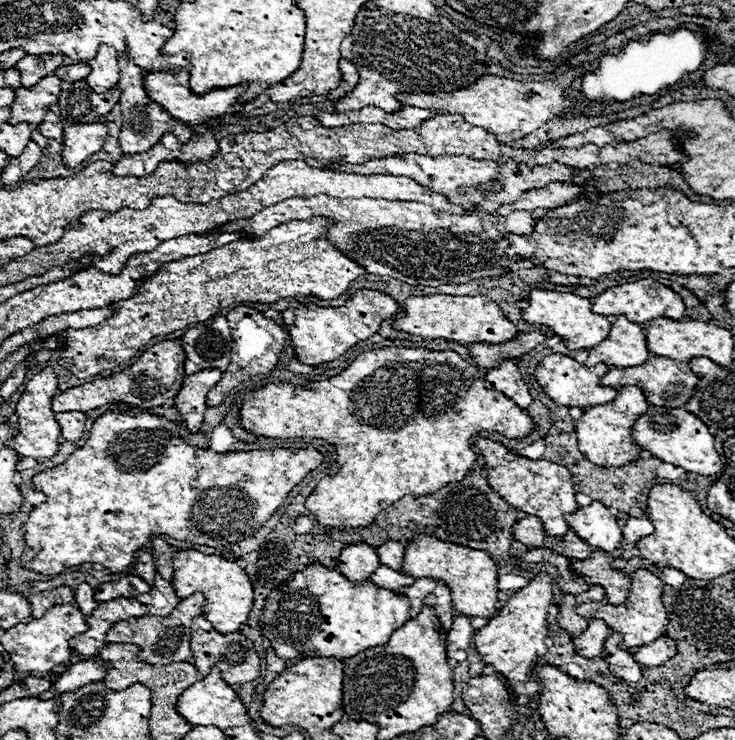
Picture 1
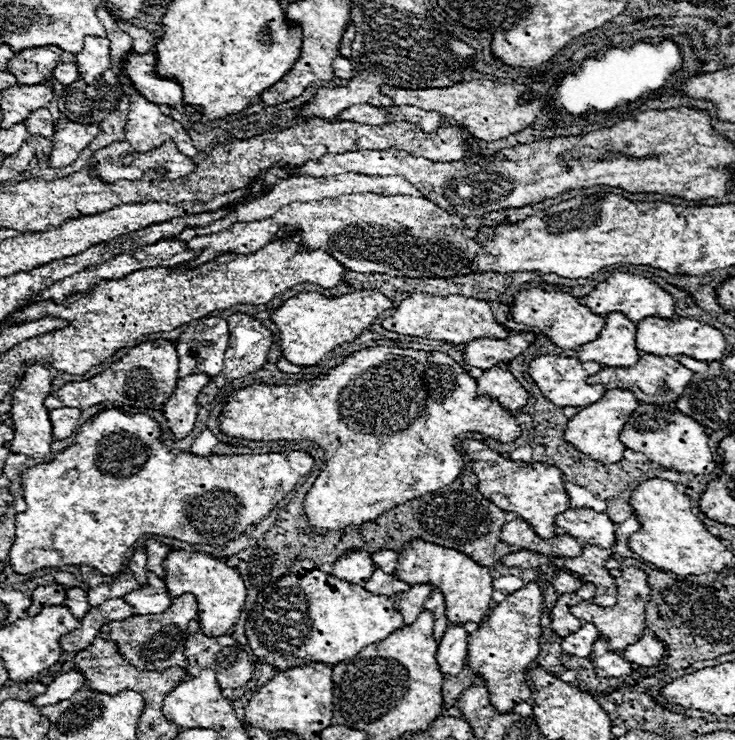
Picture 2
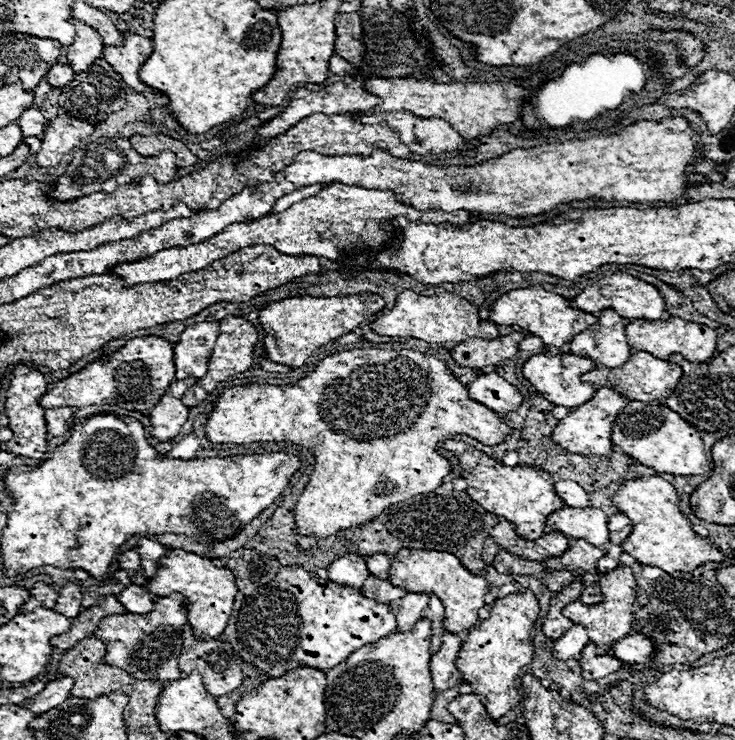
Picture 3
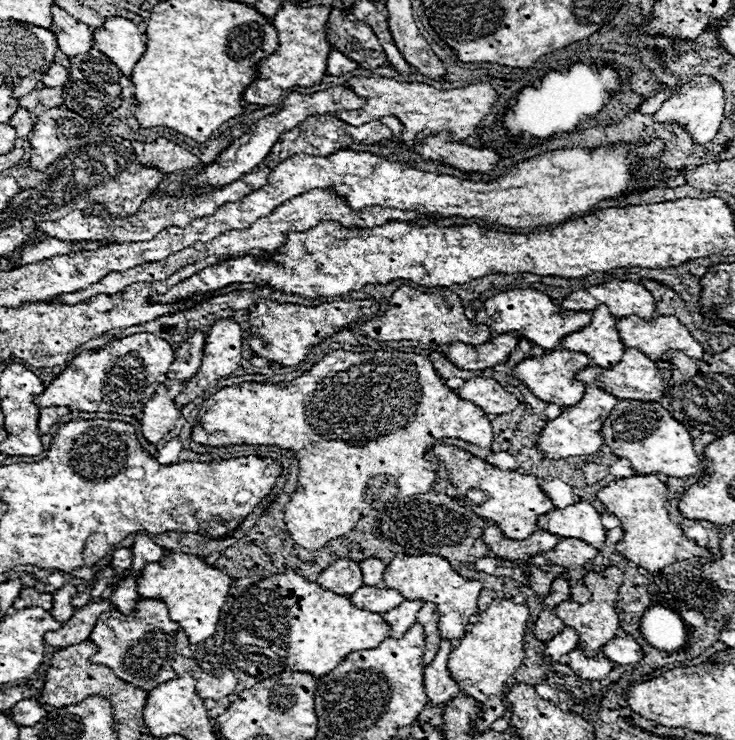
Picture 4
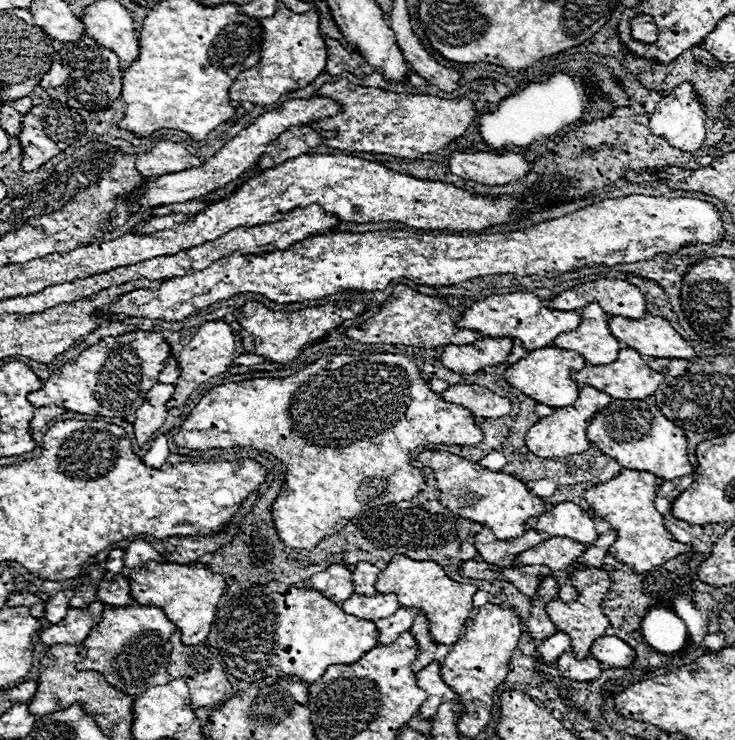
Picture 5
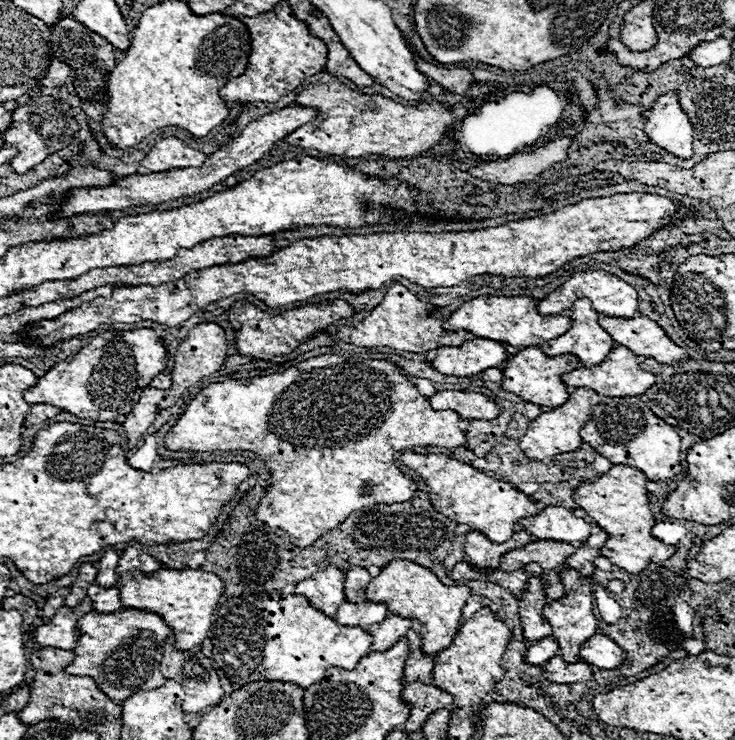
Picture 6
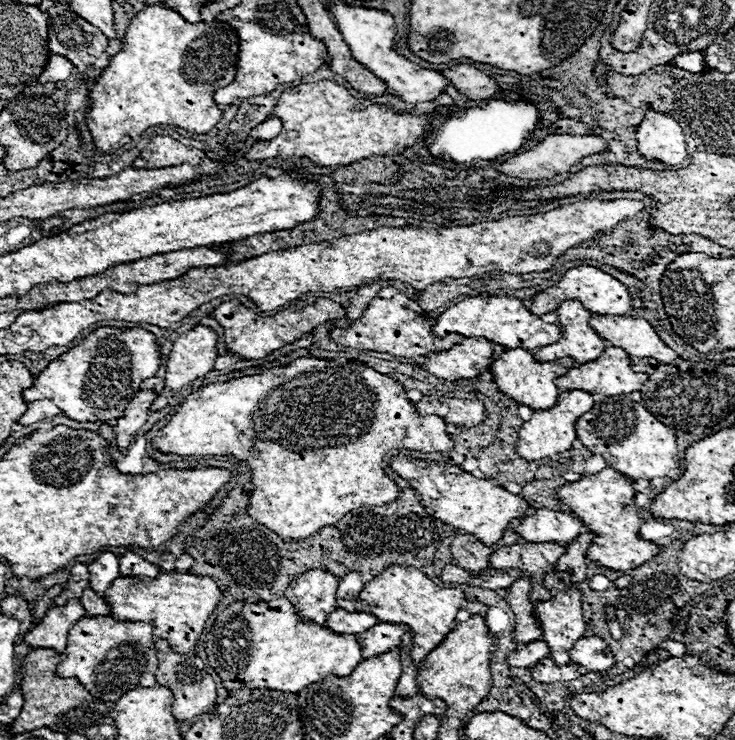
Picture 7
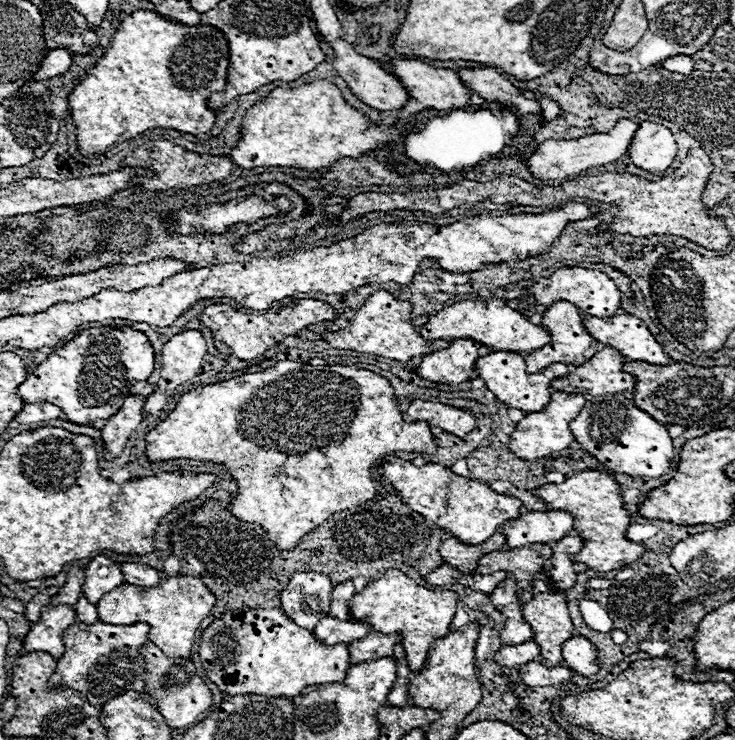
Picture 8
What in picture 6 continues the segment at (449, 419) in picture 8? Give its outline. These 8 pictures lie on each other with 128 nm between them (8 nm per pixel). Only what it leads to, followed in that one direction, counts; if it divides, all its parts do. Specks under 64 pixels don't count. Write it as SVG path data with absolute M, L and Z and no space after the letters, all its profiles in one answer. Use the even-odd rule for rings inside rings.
M436 392L432 398L428 398L432 408L436 410L458 410L454 400L448 400L448 392ZM462 392L462 410L462 420L494 420L500 414L498 404L476 392Z

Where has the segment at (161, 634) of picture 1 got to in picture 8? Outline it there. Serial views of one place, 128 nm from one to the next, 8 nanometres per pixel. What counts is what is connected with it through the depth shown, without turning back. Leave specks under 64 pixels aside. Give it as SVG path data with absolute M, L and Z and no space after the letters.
M96 622L96 624L72 624L66 632L64 632L64 656L58 658L56 670L52 674L52 678L48 680L48 684L52 688L72 688L76 692L80 692L84 698L88 698L94 706L102 706L108 700L116 698L118 694L124 694L128 690L136 690L136 692L144 692L144 658L140 656L140 648L148 642L148 630L150 626L144 622L136 622L136 624L128 624L128 626L116 626L116 624L104 624L104 622Z

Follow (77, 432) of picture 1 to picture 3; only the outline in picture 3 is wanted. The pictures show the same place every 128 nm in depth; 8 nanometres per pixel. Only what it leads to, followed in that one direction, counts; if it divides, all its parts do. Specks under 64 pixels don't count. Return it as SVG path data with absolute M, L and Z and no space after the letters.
M50 408L44 410L44 420L46 420L46 430L50 436L62 436L70 424L72 424L74 408Z

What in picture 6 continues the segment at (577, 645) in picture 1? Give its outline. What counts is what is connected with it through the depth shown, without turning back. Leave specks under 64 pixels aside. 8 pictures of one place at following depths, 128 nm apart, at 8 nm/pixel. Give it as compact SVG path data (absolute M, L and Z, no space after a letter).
M542 638L542 640L538 640L538 642L534 642L530 648L528 648L528 652L526 652L526 656L524 656L524 662L526 664L534 664L534 666L544 666L552 656L556 656L560 652L560 648L558 648L558 644L554 642L554 640L550 640L550 638Z

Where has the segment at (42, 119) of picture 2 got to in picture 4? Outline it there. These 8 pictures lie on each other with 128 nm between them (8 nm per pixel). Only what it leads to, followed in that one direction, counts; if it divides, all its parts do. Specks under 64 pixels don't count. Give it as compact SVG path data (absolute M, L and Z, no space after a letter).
M18 108L18 110L16 110L16 116L12 116L10 124L12 124L12 128L16 128L16 134L18 134L18 138L26 138L26 136L32 132L34 118L32 118L32 114L30 114L28 110L24 110L24 108Z

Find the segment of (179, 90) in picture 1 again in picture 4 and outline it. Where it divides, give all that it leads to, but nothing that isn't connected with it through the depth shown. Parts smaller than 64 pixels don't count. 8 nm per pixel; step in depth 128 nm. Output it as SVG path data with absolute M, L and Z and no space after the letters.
M122 16L104 18L104 28L94 30L94 46L104 52L126 76L130 76L132 68L146 52L144 36L132 20Z

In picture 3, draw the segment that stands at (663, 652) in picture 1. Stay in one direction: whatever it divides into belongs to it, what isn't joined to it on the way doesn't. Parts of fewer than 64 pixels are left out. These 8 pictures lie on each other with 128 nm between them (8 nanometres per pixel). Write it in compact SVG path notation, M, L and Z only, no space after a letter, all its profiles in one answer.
M632 634L612 646L612 656L626 664L644 664L654 658L654 644L642 634Z

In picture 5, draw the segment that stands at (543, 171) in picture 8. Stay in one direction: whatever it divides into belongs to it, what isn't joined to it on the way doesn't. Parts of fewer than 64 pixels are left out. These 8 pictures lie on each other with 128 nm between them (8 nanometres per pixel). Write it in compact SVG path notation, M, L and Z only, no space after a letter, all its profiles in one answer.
M516 152L450 154L450 170L456 176L464 180L474 180L478 184L488 184L488 186L498 186L498 184L504 186L508 182L518 182L532 170L532 166L534 162L524 160Z

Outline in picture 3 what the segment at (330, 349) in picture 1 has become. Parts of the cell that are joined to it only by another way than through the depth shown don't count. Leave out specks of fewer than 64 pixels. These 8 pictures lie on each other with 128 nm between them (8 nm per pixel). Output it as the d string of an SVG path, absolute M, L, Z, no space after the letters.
M354 294L354 296L336 296L336 298L312 298L296 296L280 302L272 302L258 312L260 326L264 330L264 348L270 360L290 368L302 366L304 360L320 346L352 332L368 316L384 310L386 304L378 294Z

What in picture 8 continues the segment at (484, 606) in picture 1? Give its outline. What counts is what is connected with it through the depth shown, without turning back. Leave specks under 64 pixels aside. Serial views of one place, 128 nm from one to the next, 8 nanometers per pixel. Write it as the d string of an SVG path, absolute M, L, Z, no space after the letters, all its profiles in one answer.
M390 568L380 580L370 582L362 592L352 596L350 612L354 620L364 620L372 624L372 630L384 634L400 634L400 642L404 644L406 660L412 672L418 672L426 664L428 650L432 642L444 638L448 634L450 622L454 618L458 604L458 596L452 590L428 590L418 586L404 572Z

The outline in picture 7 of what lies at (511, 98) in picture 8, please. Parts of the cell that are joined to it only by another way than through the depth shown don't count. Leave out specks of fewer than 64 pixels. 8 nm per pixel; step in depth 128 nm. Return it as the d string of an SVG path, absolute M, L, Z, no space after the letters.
M458 64L450 70L444 70L444 76L470 100L490 100L502 92L494 78L470 64Z

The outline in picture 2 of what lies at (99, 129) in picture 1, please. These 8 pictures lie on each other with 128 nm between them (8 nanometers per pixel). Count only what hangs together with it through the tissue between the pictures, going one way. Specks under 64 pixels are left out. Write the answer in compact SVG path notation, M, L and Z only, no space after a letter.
M56 120L52 146L54 150L48 156L48 164L52 168L72 164L78 154L98 136L96 124L76 124L72 120Z

